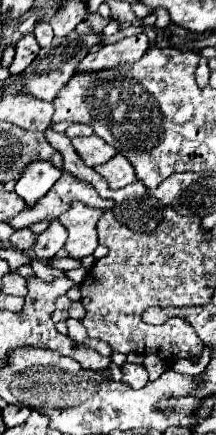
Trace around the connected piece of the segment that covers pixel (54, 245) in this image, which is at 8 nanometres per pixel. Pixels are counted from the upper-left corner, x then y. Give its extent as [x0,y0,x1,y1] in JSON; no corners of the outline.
[33,219,67,259]

